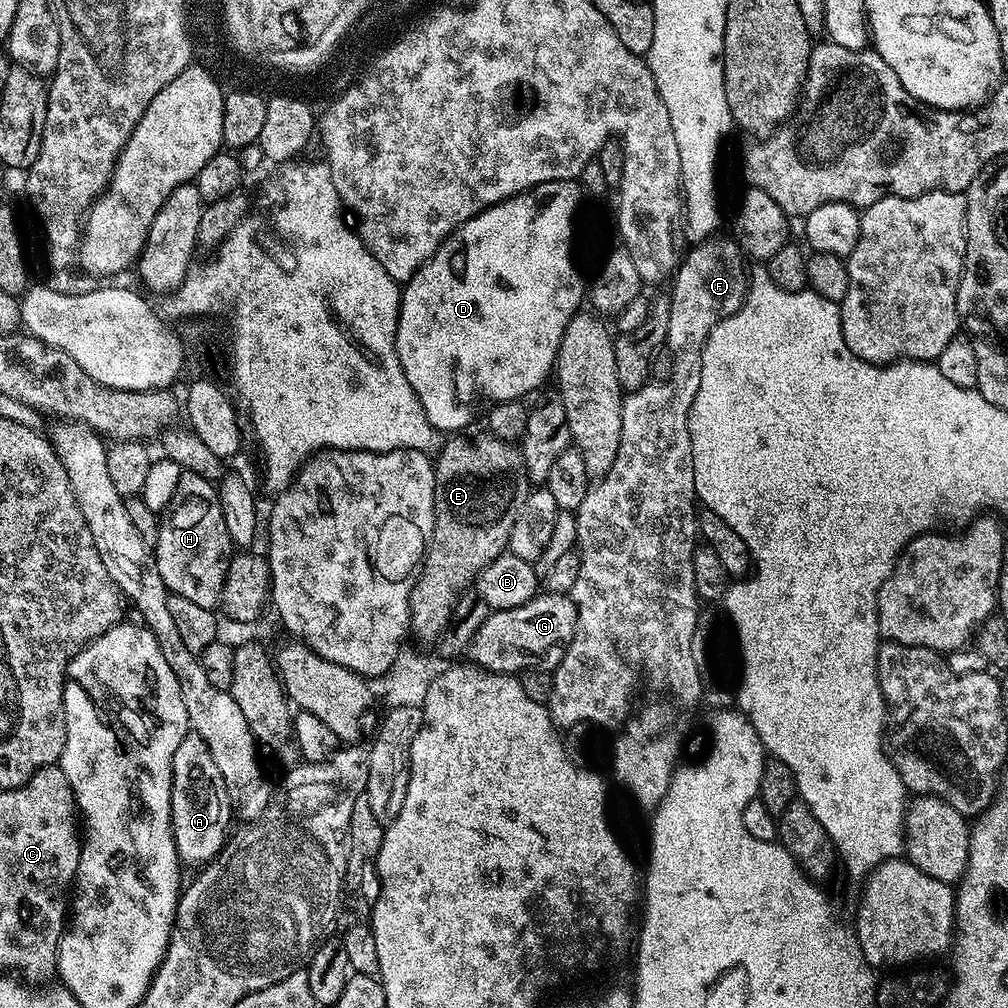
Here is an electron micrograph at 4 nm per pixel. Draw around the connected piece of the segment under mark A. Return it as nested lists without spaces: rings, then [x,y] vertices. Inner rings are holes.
[[[189,731],[174,750],[172,763],[172,833],[181,861],[188,860],[195,866],[203,865],[216,857],[225,846],[228,823],[234,815],[222,771],[211,758],[206,742]]]

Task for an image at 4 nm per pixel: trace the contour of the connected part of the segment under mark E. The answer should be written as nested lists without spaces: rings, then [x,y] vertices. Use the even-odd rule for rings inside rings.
[[[484,430],[473,436],[464,435],[468,434],[449,435],[434,460],[434,526],[410,594],[408,619],[411,635],[416,635],[424,644],[435,645],[439,641],[452,620],[452,610],[460,597],[473,587],[476,577],[494,562],[494,558],[504,555],[514,518],[518,518],[518,510],[522,510],[522,502],[526,502],[530,491],[524,455],[515,443],[500,440]]]

